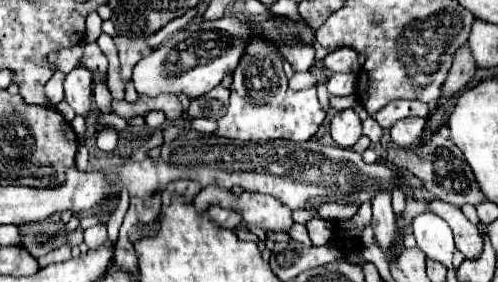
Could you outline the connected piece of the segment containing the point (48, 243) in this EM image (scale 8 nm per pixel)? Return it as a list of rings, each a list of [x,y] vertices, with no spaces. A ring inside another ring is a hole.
[[[57,214],[41,224],[21,224],[19,232],[23,236],[23,248],[27,248],[35,258],[59,248],[61,244],[75,246],[83,242],[83,232],[75,230],[67,234],[65,224]]]

